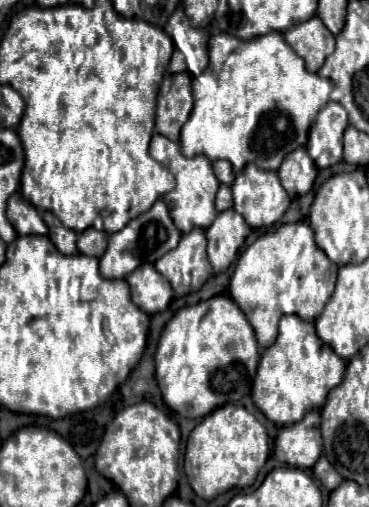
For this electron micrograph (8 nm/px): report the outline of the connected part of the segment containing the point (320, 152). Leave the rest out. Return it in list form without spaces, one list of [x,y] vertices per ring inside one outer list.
[[[328,101],[318,111],[318,119],[308,133],[306,149],[320,169],[336,165],[342,159],[342,133],[346,127],[348,115],[340,103]]]

